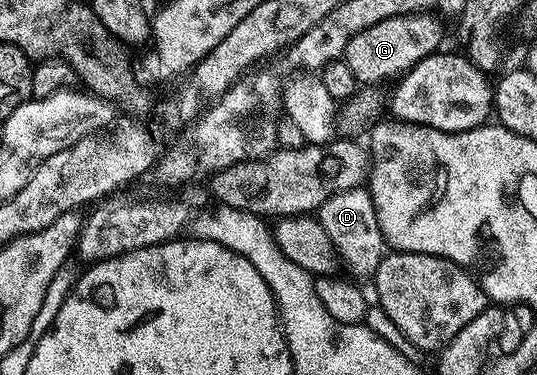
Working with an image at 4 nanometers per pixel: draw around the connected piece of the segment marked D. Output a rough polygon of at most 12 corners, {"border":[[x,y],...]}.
{"border":[[331,195],[315,216],[338,258],[372,278],[385,257],[373,196]]}

